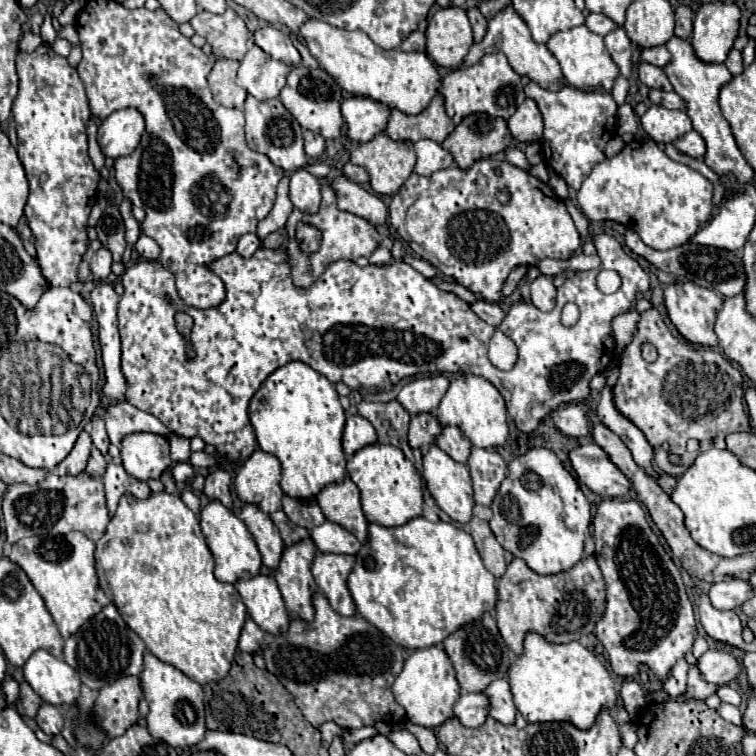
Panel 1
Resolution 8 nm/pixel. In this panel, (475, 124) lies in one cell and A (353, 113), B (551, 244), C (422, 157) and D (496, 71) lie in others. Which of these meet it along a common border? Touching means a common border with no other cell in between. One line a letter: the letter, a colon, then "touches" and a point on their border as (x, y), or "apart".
A: apart
B: touches (471, 164)
C: touches (451, 154)
D: touches (484, 112)

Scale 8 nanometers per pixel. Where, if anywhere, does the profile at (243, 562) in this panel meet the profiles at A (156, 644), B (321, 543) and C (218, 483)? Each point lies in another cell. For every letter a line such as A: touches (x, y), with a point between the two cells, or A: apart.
A: touches (211, 554)
B: apart
C: touches (219, 501)

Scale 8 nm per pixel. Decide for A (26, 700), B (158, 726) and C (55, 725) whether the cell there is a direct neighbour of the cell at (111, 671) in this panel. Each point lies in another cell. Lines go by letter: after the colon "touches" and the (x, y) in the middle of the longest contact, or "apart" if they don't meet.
A: apart
B: touches (143, 662)
C: apart

